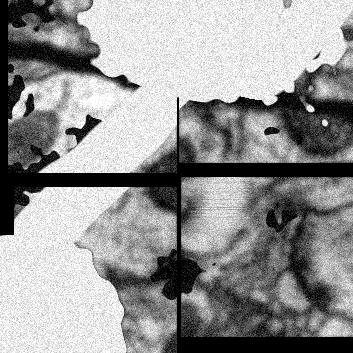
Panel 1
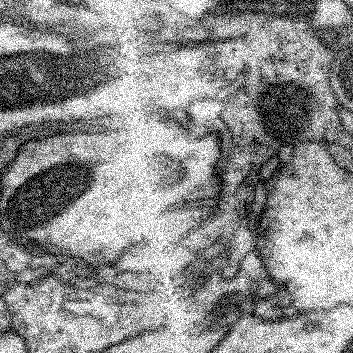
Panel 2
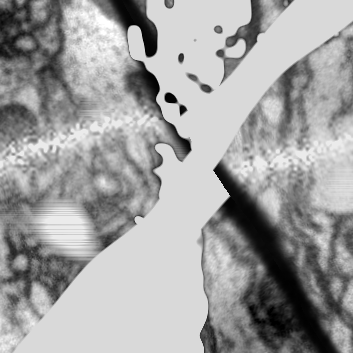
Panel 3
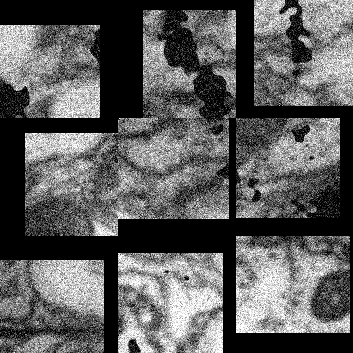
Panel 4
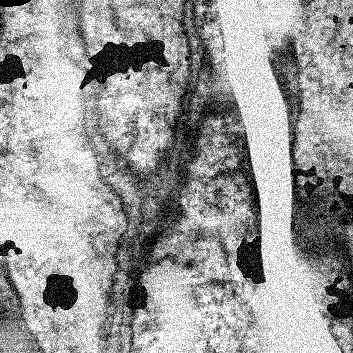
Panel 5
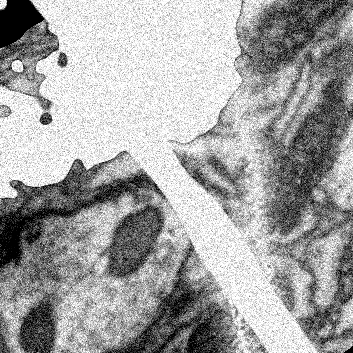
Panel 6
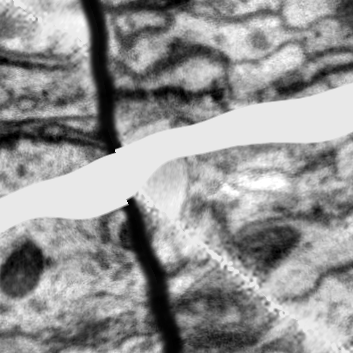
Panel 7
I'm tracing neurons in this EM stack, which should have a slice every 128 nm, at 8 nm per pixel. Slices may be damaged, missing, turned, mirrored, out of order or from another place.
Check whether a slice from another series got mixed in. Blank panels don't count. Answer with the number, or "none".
5

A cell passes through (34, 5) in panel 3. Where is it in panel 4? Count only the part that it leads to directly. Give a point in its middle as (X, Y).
(282, 64)

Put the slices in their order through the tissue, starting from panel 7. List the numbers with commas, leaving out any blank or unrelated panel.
7, 4, 6, 3, 1, 2

